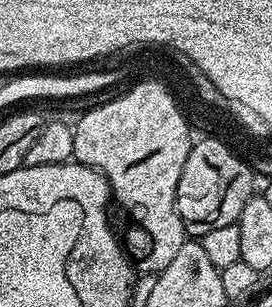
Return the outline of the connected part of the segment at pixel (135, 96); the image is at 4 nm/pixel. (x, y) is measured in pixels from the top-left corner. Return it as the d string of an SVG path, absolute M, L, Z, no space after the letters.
M142 81L127 93L88 110L73 126L73 160L98 170L110 184L113 200L119 201L150 236L150 254L143 259L141 270L146 275L162 273L188 240L176 207L176 187L188 160L192 136L180 110L169 88L158 81Z

